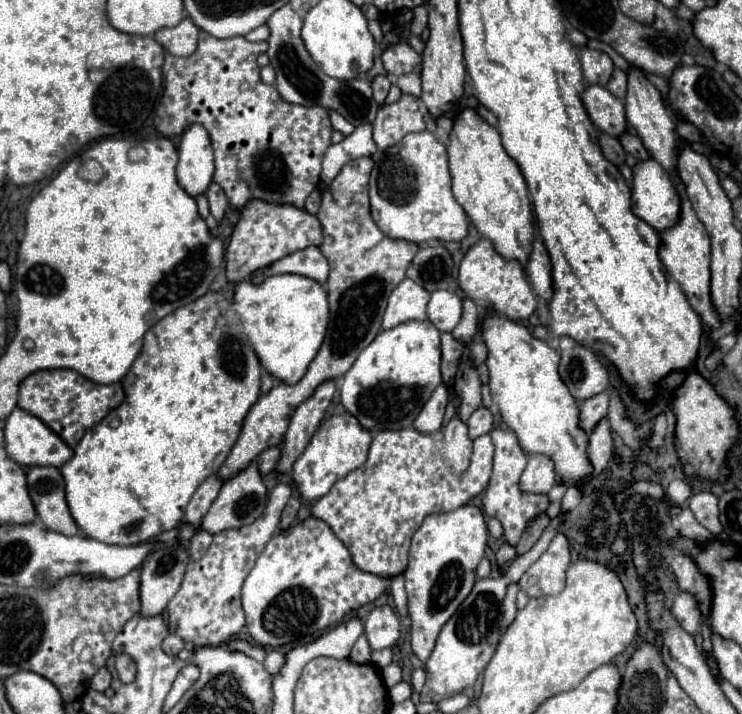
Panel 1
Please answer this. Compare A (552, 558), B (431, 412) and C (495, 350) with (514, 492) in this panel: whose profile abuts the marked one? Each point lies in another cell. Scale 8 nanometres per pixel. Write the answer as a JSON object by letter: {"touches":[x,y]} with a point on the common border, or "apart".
{"A":"apart","B":"apart","C":{"touches":[517,439]}}

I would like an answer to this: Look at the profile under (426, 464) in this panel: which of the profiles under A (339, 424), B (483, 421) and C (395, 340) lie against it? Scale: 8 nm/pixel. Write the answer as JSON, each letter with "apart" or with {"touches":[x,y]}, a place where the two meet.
{"A":{"touches":[348,473]},"B":{"touches":[480,435]},"C":{"touches":[387,429]}}

